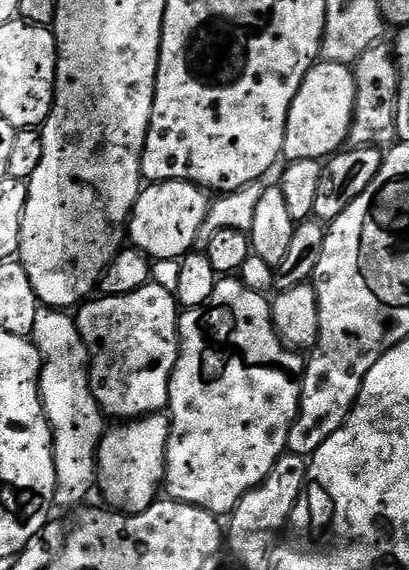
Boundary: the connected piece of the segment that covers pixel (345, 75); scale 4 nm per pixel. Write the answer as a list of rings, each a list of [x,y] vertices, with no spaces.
[[[318,61],[306,73],[286,121],[283,158],[288,163],[307,159],[327,160],[348,143],[350,125],[354,117],[356,76],[346,63]]]

